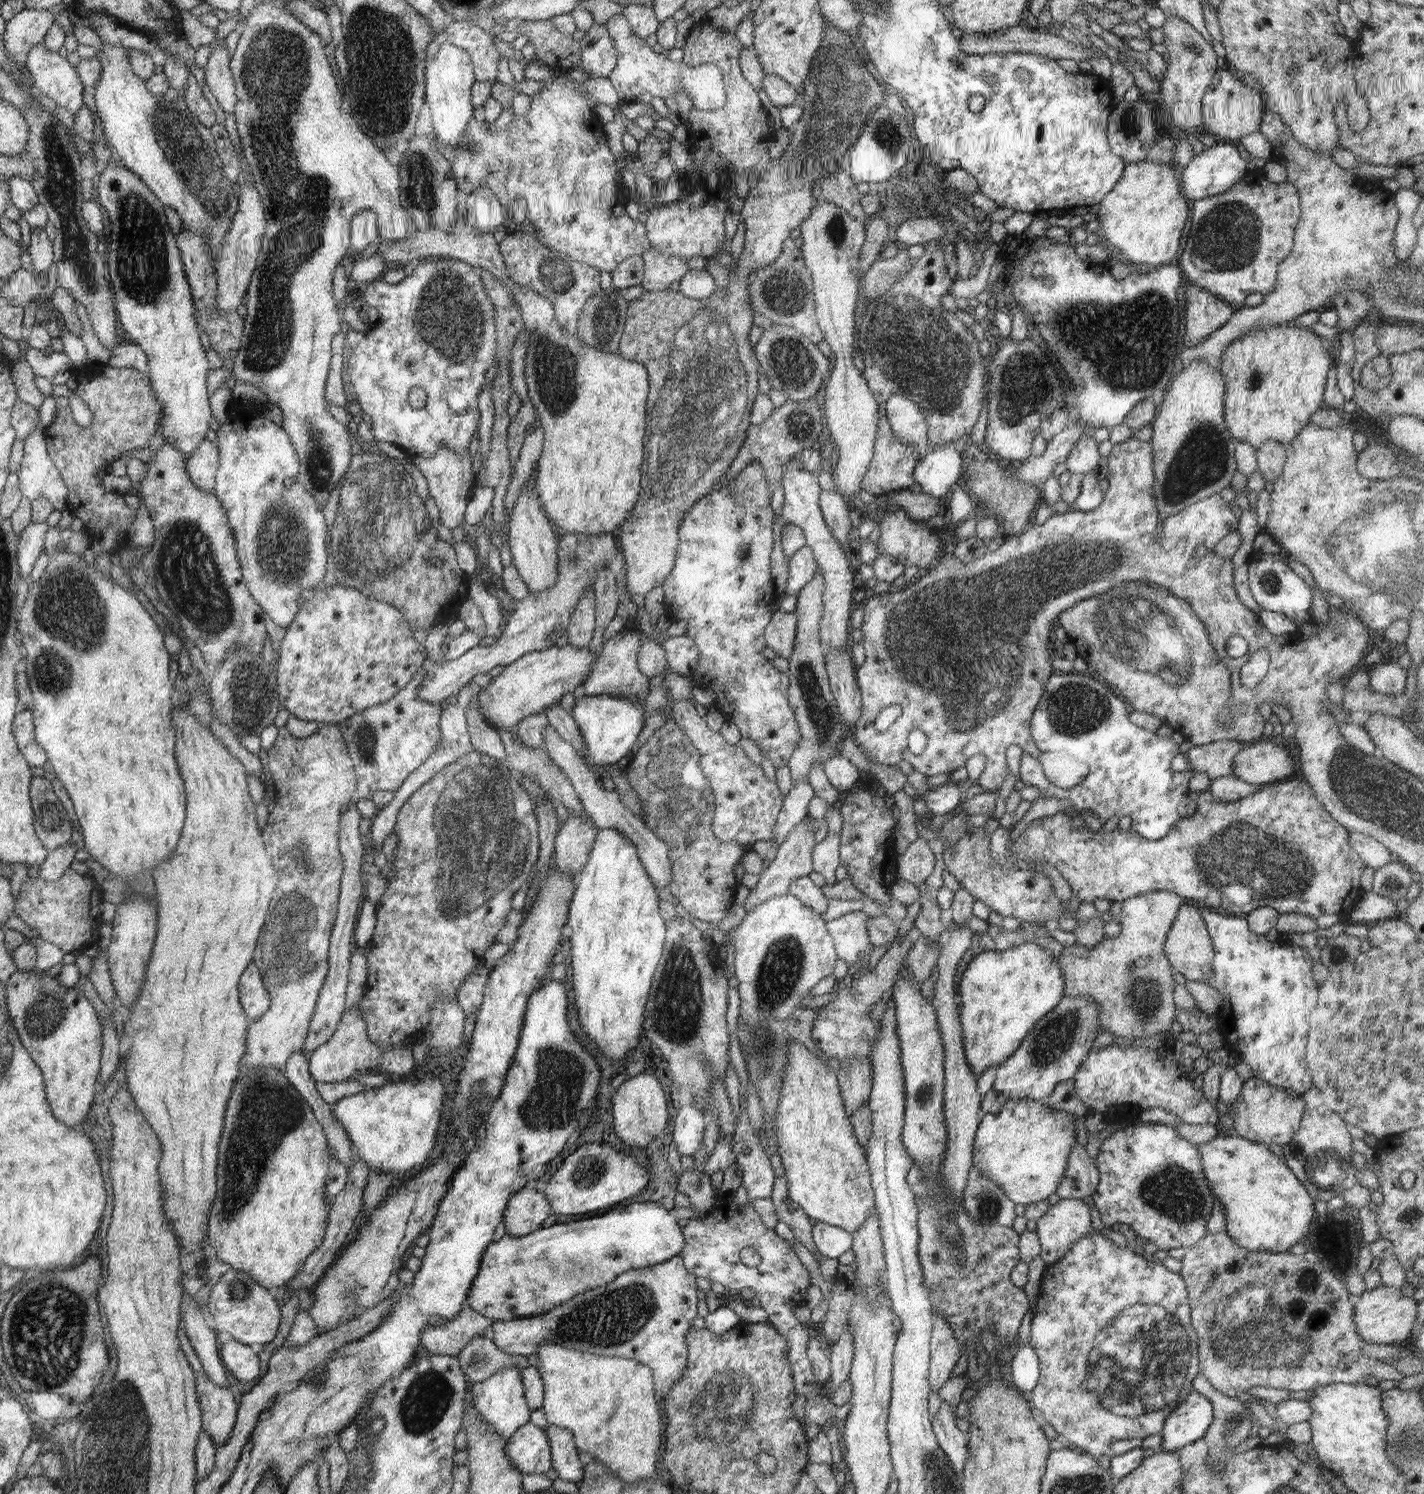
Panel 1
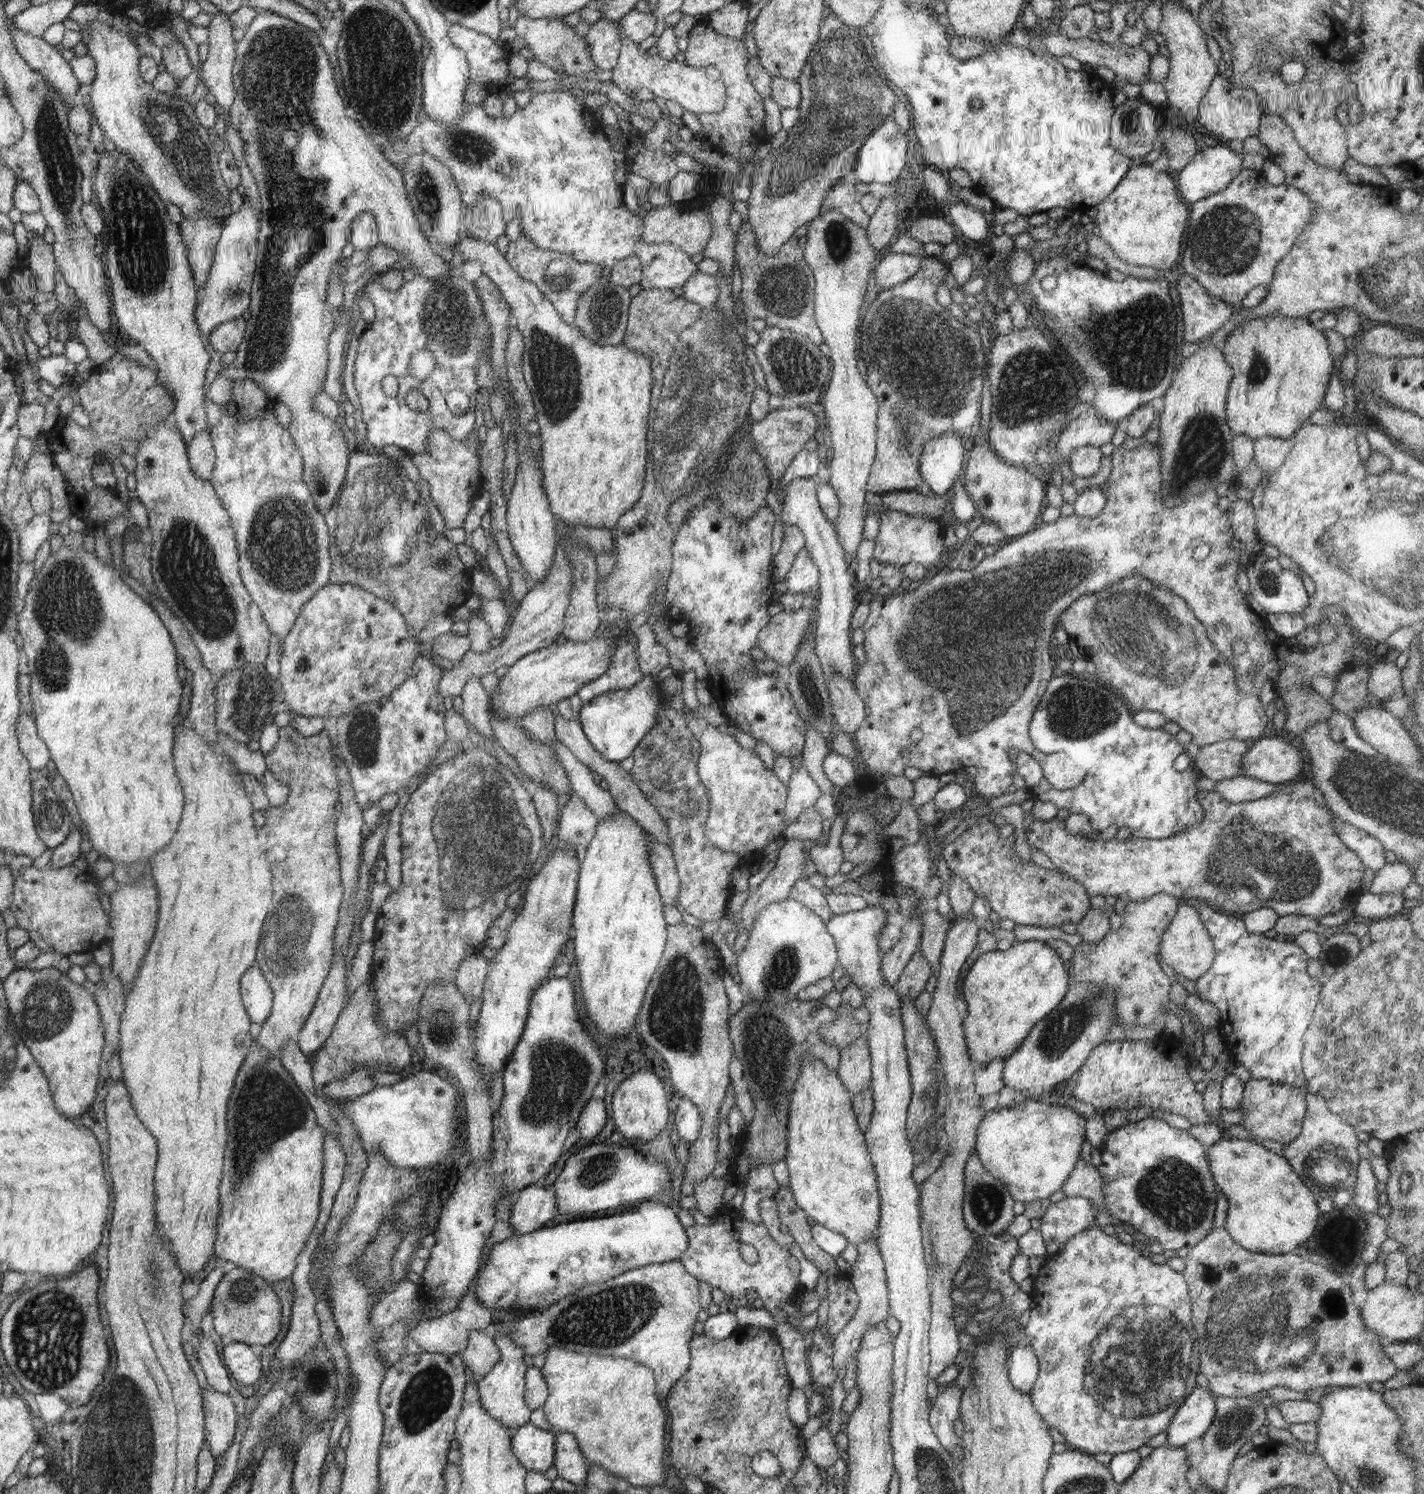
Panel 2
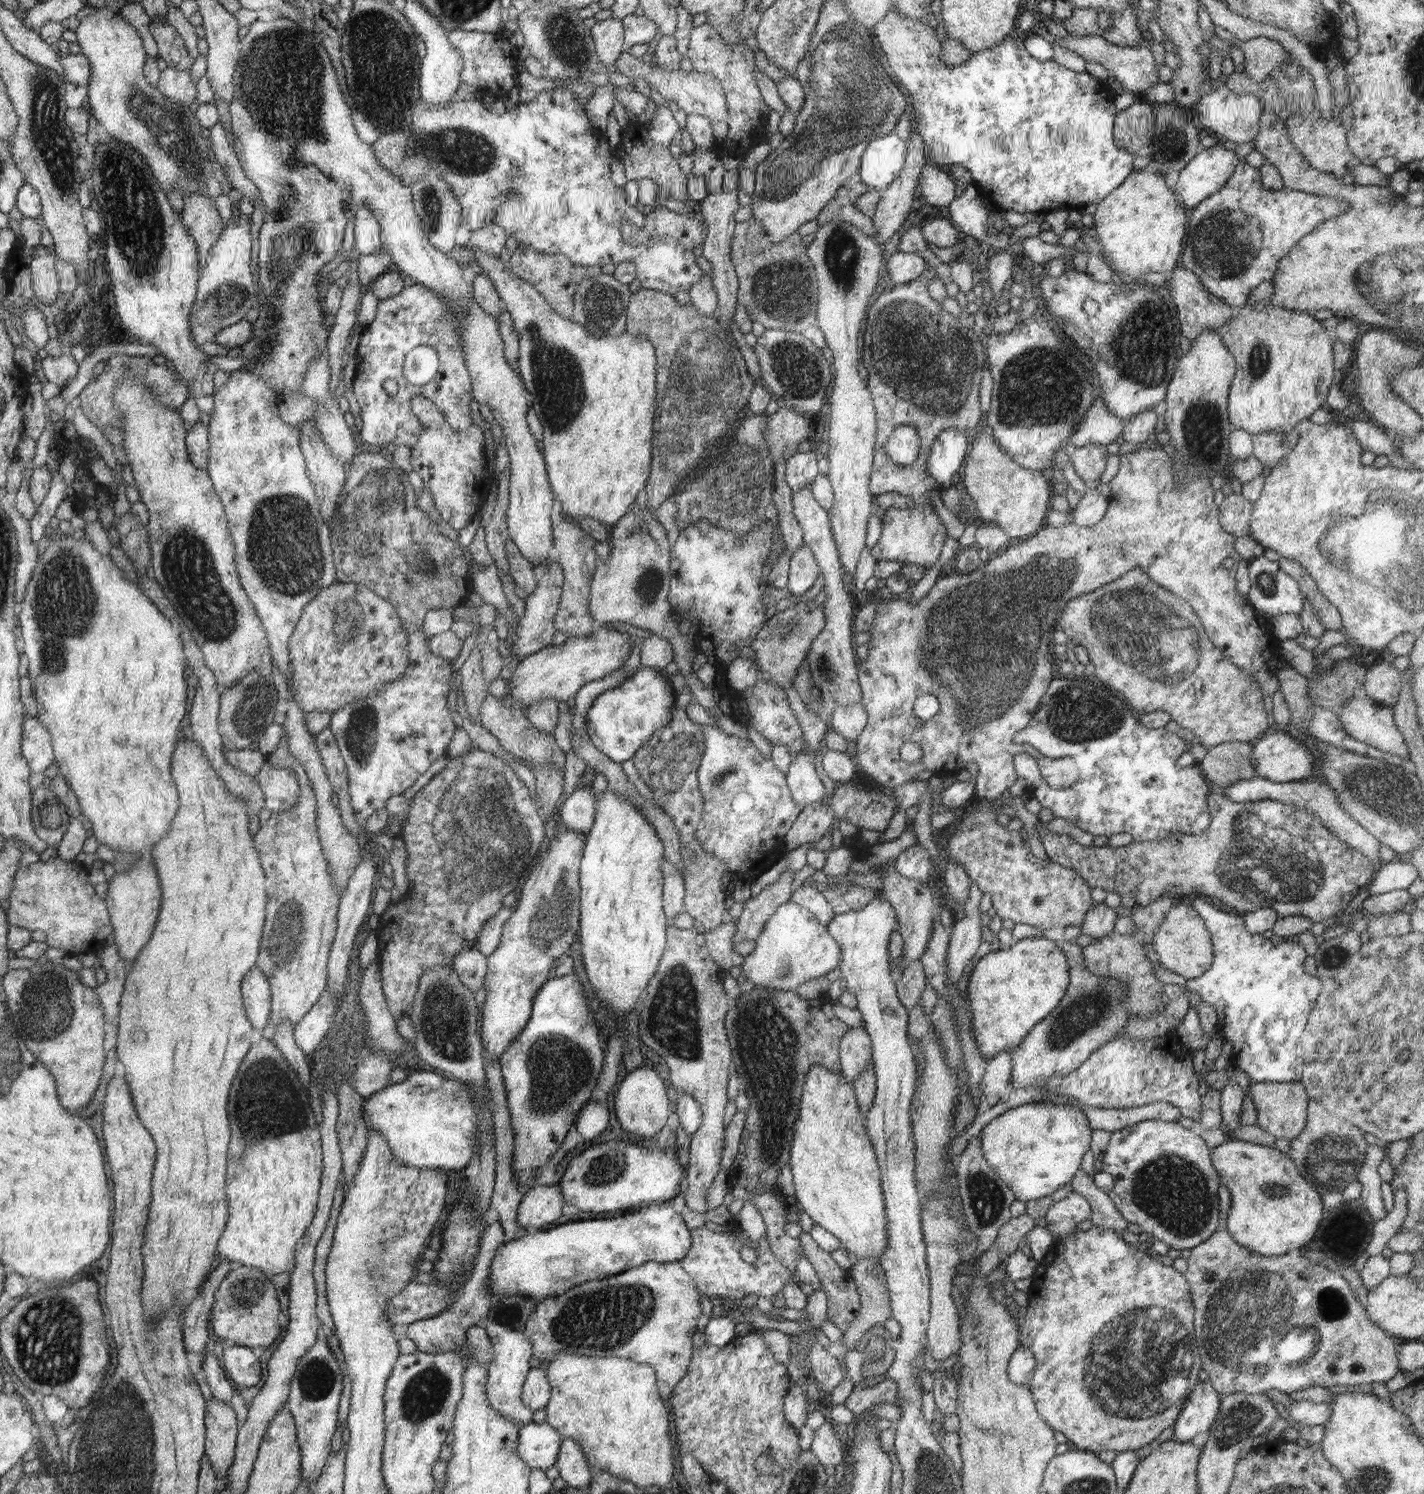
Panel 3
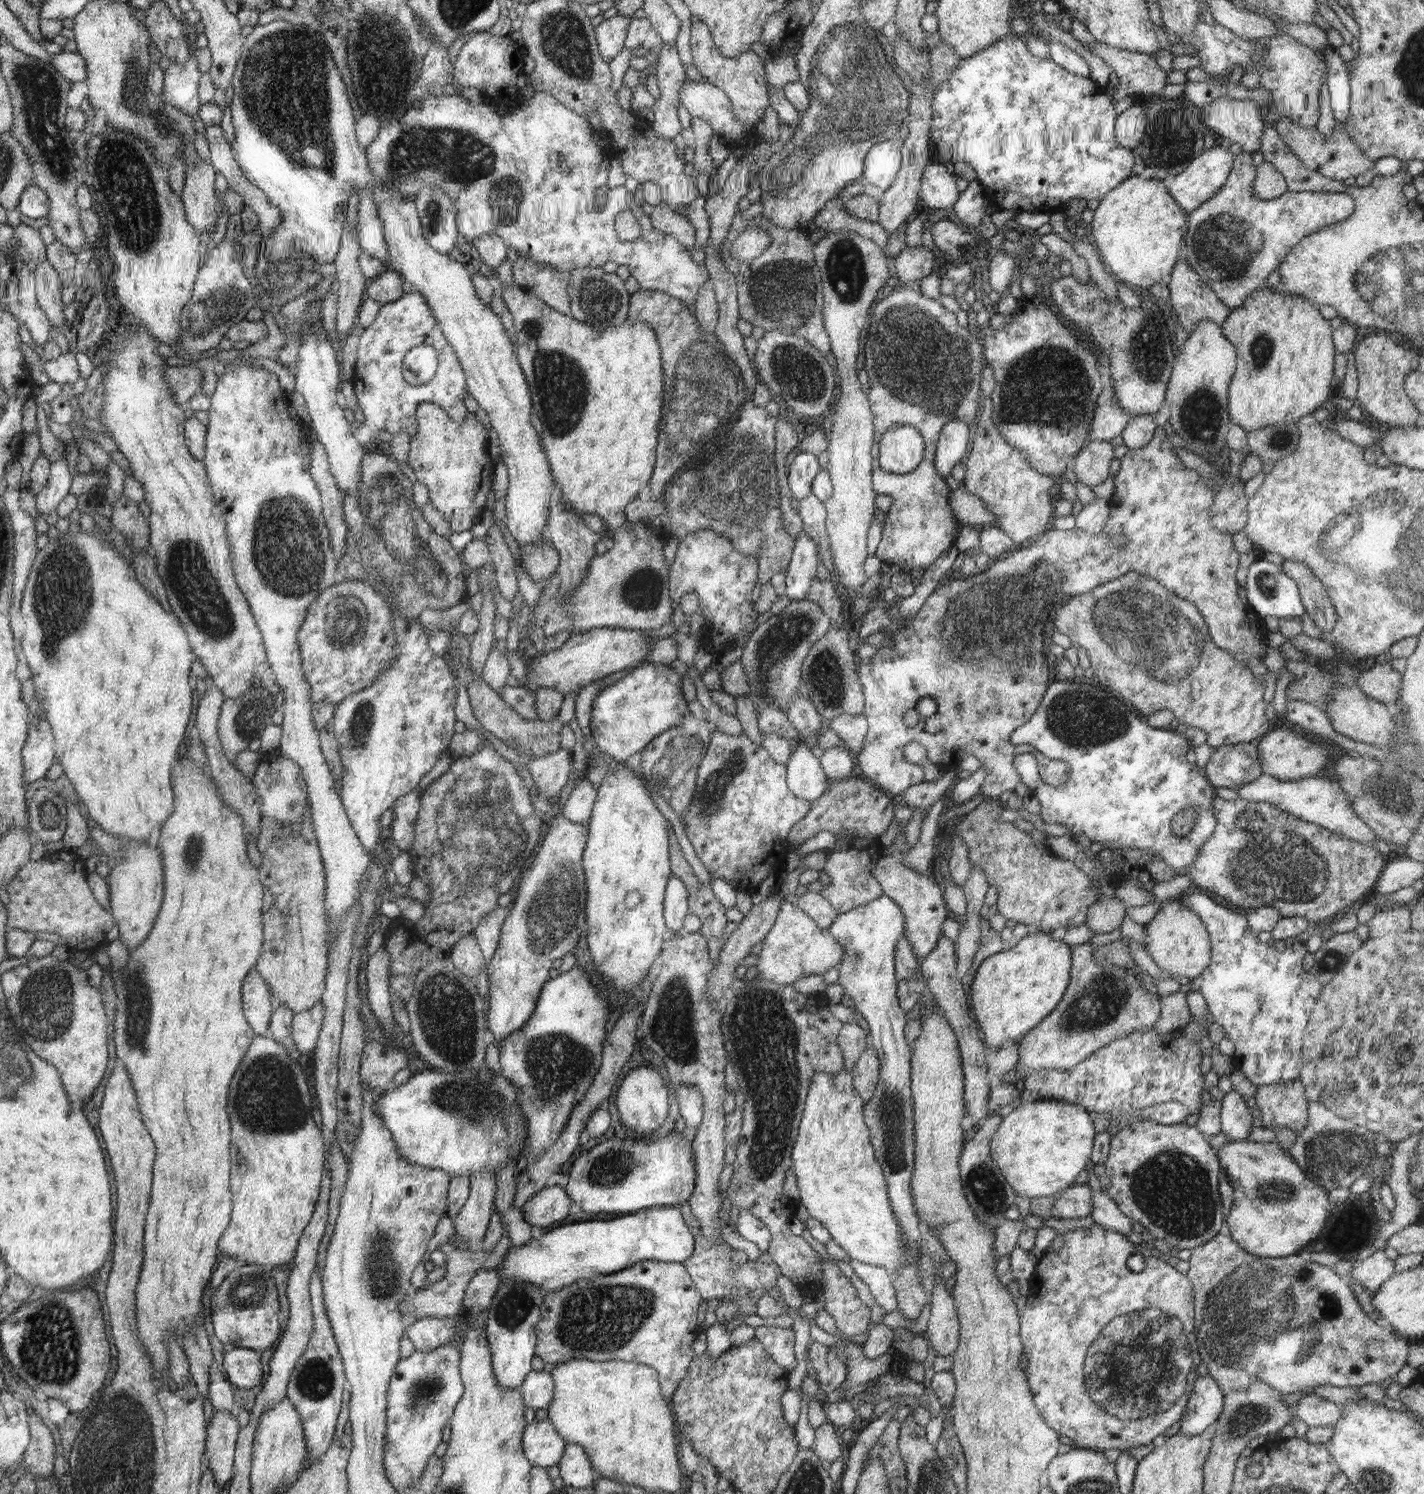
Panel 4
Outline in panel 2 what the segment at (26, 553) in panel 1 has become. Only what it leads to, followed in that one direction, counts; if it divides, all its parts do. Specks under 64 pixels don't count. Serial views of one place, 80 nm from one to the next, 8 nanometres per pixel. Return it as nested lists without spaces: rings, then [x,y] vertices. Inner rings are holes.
[[[51,510],[44,514],[34,515],[30,522],[23,526],[21,538],[21,555],[24,562],[33,562],[38,548],[43,542],[50,540]]]

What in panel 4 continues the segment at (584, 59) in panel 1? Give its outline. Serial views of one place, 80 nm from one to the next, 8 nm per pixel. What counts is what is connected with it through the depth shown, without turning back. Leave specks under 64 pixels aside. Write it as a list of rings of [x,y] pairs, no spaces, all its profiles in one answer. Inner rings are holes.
[[[618,14],[604,19],[597,26],[598,44],[601,55],[606,61],[611,61],[625,47],[631,16]]]

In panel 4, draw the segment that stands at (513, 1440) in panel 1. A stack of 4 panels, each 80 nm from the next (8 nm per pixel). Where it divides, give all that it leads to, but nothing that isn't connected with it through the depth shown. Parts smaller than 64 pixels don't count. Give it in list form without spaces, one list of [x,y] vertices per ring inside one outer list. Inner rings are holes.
[[[549,1418],[535,1419],[526,1424],[524,1436],[525,1456],[534,1466],[548,1468],[561,1462],[567,1441]]]

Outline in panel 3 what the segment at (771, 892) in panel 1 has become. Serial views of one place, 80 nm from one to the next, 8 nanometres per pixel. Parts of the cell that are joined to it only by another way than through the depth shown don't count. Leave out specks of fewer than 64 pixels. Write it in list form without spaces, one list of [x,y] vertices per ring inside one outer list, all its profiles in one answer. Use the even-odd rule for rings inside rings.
[[[796,870],[784,871],[775,883],[764,887],[743,904],[737,931],[732,937],[733,949],[742,940],[756,940],[778,907],[792,900],[792,881]]]

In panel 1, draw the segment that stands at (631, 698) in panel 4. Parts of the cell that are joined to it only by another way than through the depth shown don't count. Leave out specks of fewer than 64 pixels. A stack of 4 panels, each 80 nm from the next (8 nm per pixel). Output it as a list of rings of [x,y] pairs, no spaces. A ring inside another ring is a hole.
[[[600,695],[600,696],[586,696],[577,698],[574,708],[572,708],[572,717],[580,729],[580,734],[585,742],[585,749],[583,750],[583,756],[585,756],[585,763],[588,766],[599,765],[614,765],[614,762],[622,760],[630,748],[634,746],[640,730],[642,730],[642,712],[644,711],[645,700],[639,700],[639,698],[633,698],[630,700],[622,700],[617,696]]]

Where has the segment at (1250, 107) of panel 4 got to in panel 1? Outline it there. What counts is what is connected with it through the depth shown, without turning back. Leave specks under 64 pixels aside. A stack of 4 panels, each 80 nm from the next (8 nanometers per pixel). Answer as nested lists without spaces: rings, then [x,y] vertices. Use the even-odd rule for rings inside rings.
[[[1218,69],[1202,100],[1202,124],[1219,141],[1236,143],[1248,134],[1260,131],[1264,114],[1261,94],[1243,84],[1231,69]]]

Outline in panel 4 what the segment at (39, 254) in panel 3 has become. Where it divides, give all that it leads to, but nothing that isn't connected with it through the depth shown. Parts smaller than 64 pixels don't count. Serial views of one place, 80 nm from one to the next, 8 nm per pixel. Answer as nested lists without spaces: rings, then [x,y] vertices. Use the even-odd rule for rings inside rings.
[[[43,260],[35,270],[36,294],[39,307],[43,310],[51,326],[64,324],[62,308],[65,308],[60,296],[64,282],[60,274],[49,260]]]

